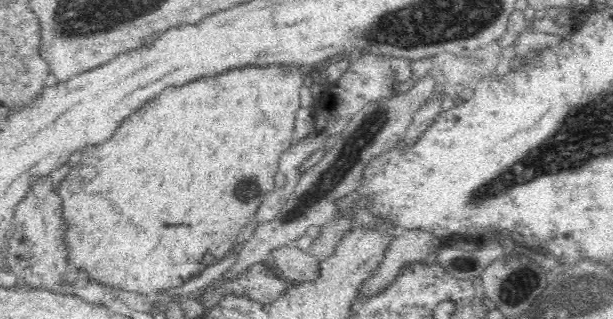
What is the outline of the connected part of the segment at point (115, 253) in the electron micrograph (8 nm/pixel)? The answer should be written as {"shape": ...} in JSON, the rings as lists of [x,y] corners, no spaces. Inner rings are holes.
{"shape":[[[245,66],[227,70],[215,78],[197,78],[185,86],[171,86],[163,90],[155,100],[148,100],[140,106],[127,120],[120,122],[117,132],[111,140],[103,142],[101,146],[92,145],[83,150],[83,160],[79,166],[70,170],[69,174],[61,180],[61,186],[57,189],[61,195],[61,215],[65,219],[65,245],[67,245],[67,262],[70,269],[78,268],[82,277],[87,281],[99,281],[104,287],[127,290],[127,292],[139,292],[155,296],[157,292],[167,292],[181,287],[198,275],[207,266],[217,264],[231,250],[235,236],[241,228],[244,228],[255,214],[261,199],[275,188],[275,174],[278,172],[279,159],[293,146],[292,138],[295,130],[295,114],[301,106],[299,90],[304,87],[305,76],[297,66]],[[91,166],[97,168],[99,180],[91,180],[89,170]]]}

